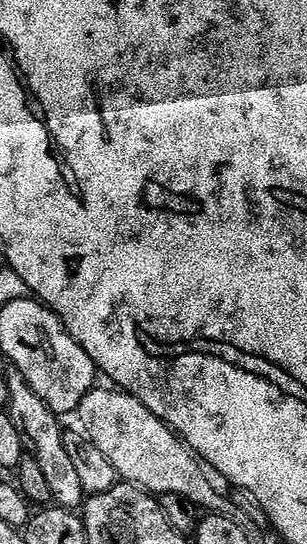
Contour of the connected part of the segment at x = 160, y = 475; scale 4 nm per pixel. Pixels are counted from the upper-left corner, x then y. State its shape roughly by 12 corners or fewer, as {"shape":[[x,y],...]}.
{"shape":[[99,386],[82,433],[124,483],[231,514],[179,435],[132,394]]}

